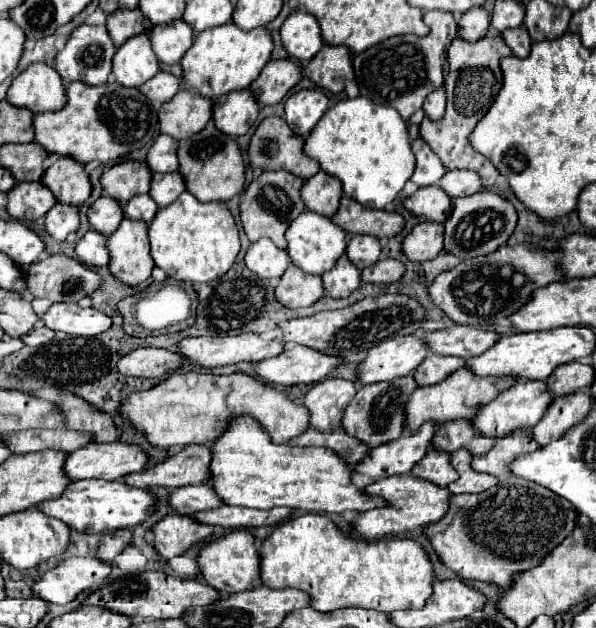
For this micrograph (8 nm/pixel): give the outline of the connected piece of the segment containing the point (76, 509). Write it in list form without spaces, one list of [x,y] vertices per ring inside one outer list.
[[[75,480],[69,484],[63,494],[55,500],[45,500],[39,504],[47,516],[57,518],[69,526],[69,530],[81,534],[105,534],[119,528],[133,528],[145,522],[155,510],[155,498],[147,490],[129,488],[123,482],[107,480]]]

